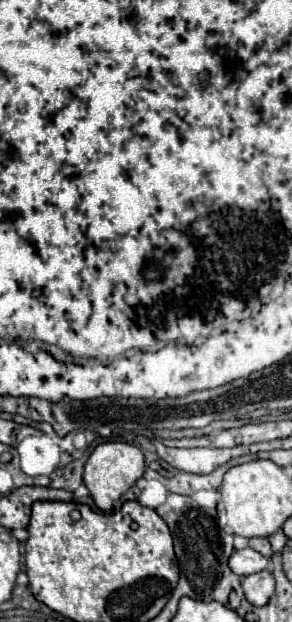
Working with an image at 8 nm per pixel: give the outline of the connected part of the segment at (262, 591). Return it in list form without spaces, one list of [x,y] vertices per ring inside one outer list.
[[[268,570],[242,578],[244,596],[254,606],[264,606],[274,594],[274,576]]]

